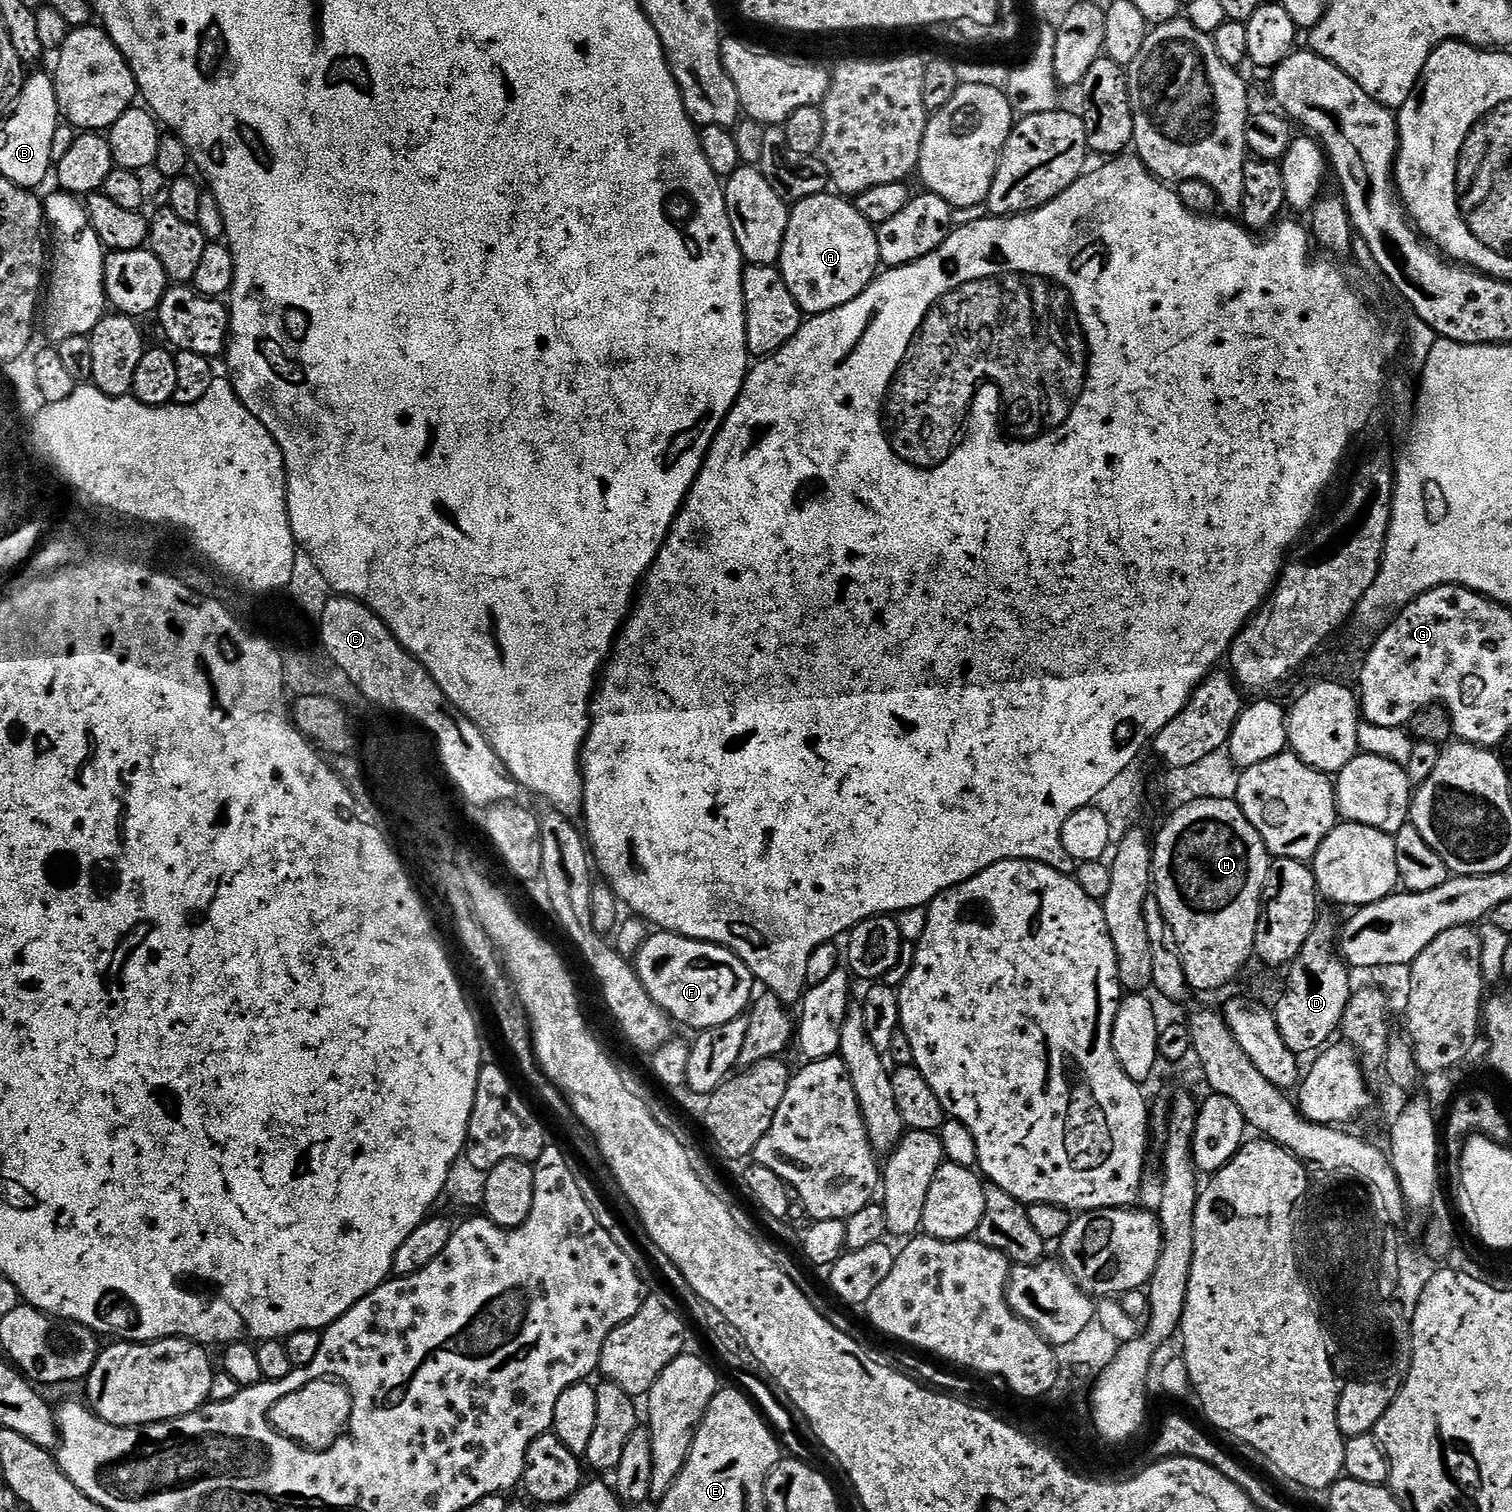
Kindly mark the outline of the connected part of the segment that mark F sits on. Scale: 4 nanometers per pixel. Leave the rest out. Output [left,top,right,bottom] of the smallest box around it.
[634,930,754,1030]

